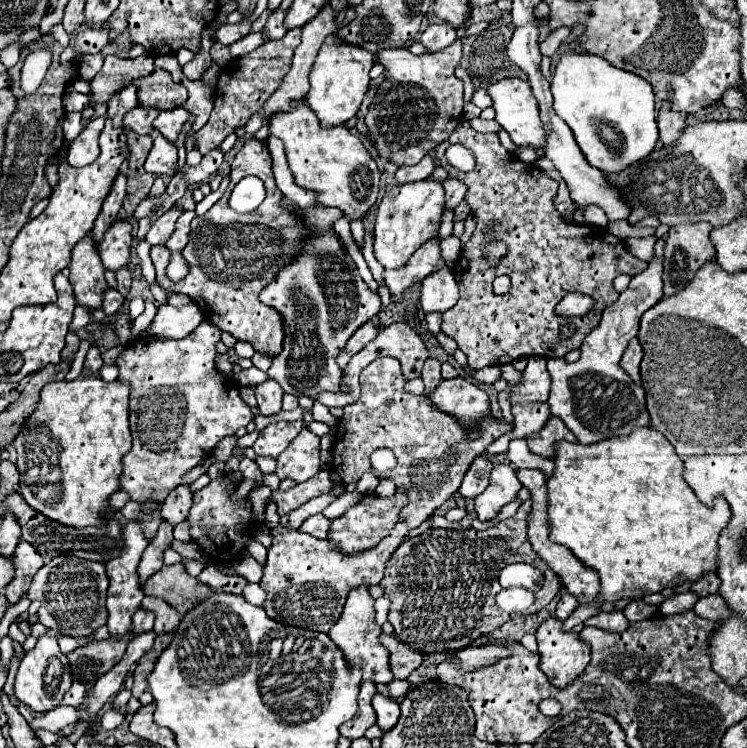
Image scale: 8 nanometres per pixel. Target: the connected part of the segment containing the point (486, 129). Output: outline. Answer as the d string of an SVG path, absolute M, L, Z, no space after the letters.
M481 117L471 119L469 123L471 123L471 127L473 127L475 131L479 131L479 133L497 133L497 131L501 129L501 127L497 125L497 121L485 121L485 119L481 119Z

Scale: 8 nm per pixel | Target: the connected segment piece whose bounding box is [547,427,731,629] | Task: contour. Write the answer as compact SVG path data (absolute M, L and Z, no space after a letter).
M643 427L627 437L611 437L591 445L557 441L553 461L555 469L547 479L549 537L551 541L569 547L587 567L593 567L601 579L597 601L577 607L565 619L565 629L573 629L599 613L601 605L607 601L615 603L623 597L659 593L667 585L673 585L677 575L683 577L681 583L697 581L705 571L717 567L717 537L731 519L729 503L721 495L713 499L713 507L707 507L697 499L695 491L691 491L681 477L683 458L657 429Z

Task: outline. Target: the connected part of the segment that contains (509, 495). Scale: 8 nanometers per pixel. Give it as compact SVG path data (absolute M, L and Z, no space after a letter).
M499 463L493 467L487 489L473 499L475 513L481 521L493 519L503 505L513 501L517 497L517 491L521 489L521 483L517 479L515 469L507 463Z

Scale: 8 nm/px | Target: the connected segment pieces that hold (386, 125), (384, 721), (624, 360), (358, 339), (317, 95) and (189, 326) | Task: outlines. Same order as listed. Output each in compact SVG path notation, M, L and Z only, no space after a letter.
M461 39L437 53L413 55L405 47L381 49L377 61L385 67L385 79L377 87L373 103L365 115L369 137L377 153L395 165L419 163L429 151L461 123L463 113L463 83L453 75L461 59Z
M375 693L373 697L373 709L377 713L377 725L381 727L381 731L387 731L395 725L395 721L399 719L399 705L395 699L385 697L381 693Z
M633 339L627 347L627 351L623 353L621 357L621 367L623 371L635 381L635 383L641 383L641 377L639 377L639 363L641 363L641 357L643 357L643 351L641 351L641 345L637 339Z
M367 321L367 323L363 323L355 333L353 333L353 337L347 341L347 345L345 345L345 349L339 353L339 357L337 357L337 363L339 363L340 368L345 369L345 365L347 365L347 361L351 359L351 355L355 353L355 351L361 351L371 339L375 339L377 337L377 329L375 329L375 323L373 321Z
M331 33L329 37L325 37L323 45L319 47L319 53L315 57L309 81L311 81L311 89L307 93L307 103L309 107L317 113L319 121L323 123L323 127L333 127L333 125L341 125L347 123L351 117L355 117L355 113L359 111L359 105L363 101L363 95L369 89L369 71L373 67L373 55L369 51L365 51L359 45L351 45L339 39L337 33Z
M165 303L159 305L155 319L147 329L147 335L165 339L183 339L199 325L199 321L203 321L203 311L199 309L199 305L189 303L179 309Z

